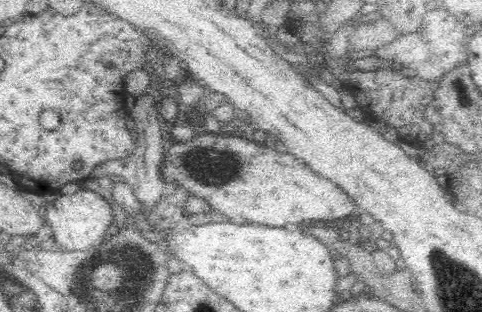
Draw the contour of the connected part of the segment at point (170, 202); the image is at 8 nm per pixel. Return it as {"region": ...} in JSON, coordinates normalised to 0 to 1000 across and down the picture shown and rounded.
{"region":[[[365,593],[365,609],[357,622],[338,631],[315,663],[307,699],[301,705],[317,731],[353,731],[365,724],[367,712],[380,699],[378,673],[384,667],[390,631],[398,628],[396,615],[380,596]]]}

